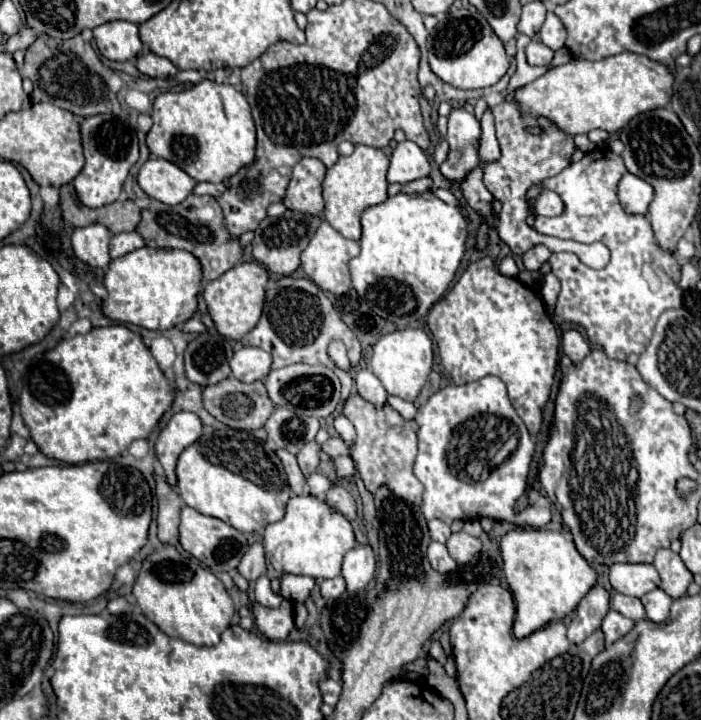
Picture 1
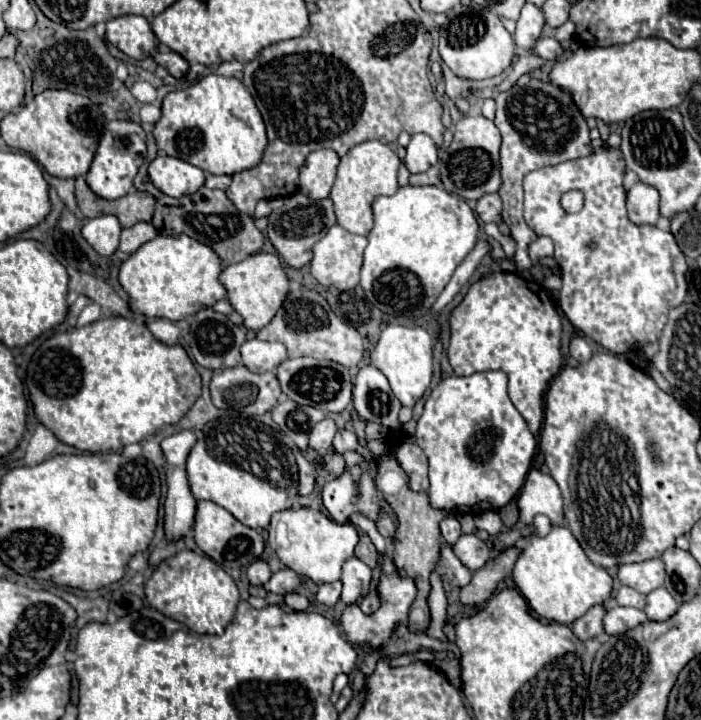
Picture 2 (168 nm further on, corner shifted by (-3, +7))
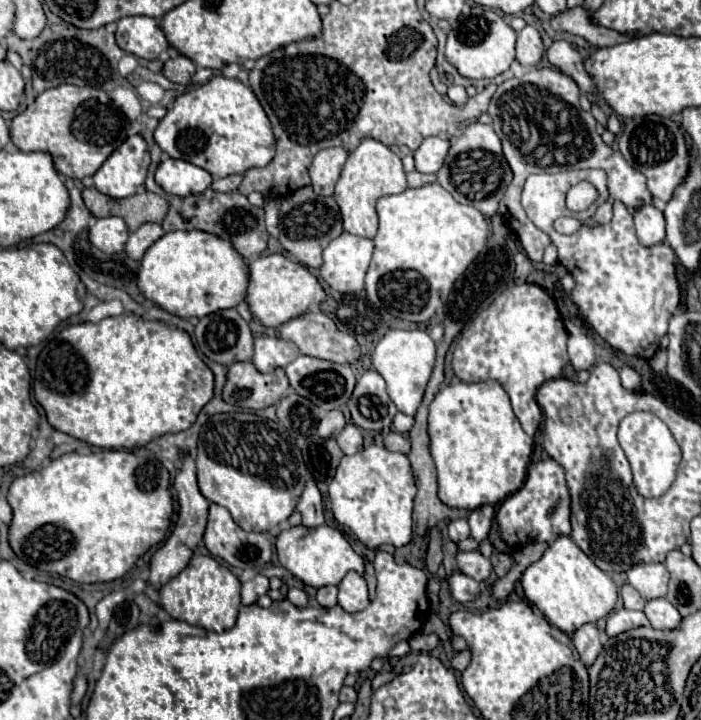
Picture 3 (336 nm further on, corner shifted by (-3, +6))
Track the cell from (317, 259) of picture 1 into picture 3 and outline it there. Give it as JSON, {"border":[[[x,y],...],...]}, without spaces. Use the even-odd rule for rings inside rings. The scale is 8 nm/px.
{"border":[[[343,231],[323,249],[323,265],[319,267],[319,273],[323,281],[339,293],[361,291],[371,253],[371,239]]]}

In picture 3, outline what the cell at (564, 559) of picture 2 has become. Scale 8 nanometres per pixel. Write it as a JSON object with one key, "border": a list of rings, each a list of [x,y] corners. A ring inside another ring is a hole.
{"border":[[[559,535],[541,555],[539,561],[531,563],[523,575],[521,585],[525,597],[547,617],[551,625],[565,633],[575,633],[583,623],[595,623],[613,611],[617,603],[617,589],[613,579],[601,571],[569,535]]]}

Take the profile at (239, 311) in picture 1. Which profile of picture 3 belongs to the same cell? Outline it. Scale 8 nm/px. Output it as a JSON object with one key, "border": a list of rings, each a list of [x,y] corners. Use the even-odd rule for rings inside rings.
{"border":[[[281,253],[261,255],[247,265],[249,269],[249,285],[247,285],[247,305],[251,315],[261,321],[265,327],[279,327],[291,317],[299,317],[305,313],[309,305],[319,305],[325,301],[325,293],[319,281],[303,267],[301,263],[287,259]]]}

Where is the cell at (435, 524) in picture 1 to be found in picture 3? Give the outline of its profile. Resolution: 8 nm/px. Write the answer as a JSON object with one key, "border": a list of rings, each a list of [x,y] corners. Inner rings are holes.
{"border":[[[455,519],[449,523],[449,539],[451,541],[461,541],[461,539],[467,539],[469,537],[469,525],[465,519]]]}

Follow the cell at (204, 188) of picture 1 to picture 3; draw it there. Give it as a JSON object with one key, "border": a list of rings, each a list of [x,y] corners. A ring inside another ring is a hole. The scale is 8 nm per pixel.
{"border":[[[229,175],[229,177],[223,177],[223,179],[215,177],[213,183],[211,183],[211,189],[227,193],[227,191],[235,191],[239,187],[239,183],[241,183],[241,175]]]}

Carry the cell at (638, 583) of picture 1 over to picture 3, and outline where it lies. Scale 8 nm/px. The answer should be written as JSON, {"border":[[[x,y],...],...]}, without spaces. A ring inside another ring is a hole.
{"border":[[[639,563],[627,571],[629,585],[635,587],[643,599],[665,597],[669,573],[663,563]]]}

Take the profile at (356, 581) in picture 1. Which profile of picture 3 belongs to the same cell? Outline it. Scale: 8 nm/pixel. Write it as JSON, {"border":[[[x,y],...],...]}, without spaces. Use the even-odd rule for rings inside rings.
{"border":[[[349,571],[343,577],[343,581],[339,583],[339,605],[347,613],[363,611],[369,605],[369,593],[367,593],[367,583],[363,575]]]}

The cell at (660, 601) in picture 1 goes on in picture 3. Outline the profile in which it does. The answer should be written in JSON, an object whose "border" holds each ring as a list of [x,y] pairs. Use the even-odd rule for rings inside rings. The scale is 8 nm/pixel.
{"border":[[[665,597],[649,599],[643,613],[655,629],[677,629],[681,623],[679,611]]]}

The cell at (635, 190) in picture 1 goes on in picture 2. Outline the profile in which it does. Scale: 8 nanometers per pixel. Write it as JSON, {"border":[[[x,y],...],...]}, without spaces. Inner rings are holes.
{"border":[[[637,182],[627,192],[629,220],[639,226],[655,226],[659,220],[659,192],[643,182]]]}

